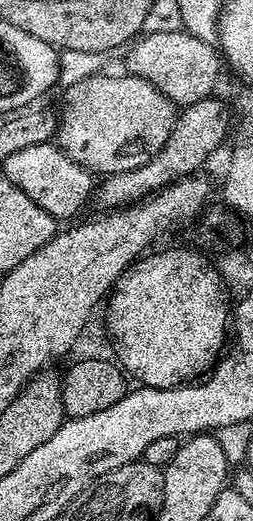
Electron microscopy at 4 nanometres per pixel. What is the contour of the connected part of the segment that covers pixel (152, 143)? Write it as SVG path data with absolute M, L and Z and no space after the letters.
M122 76L87 77L69 86L67 118L57 125L58 144L77 163L99 175L129 171L149 163L169 143L177 120L175 102L156 85L140 77Z

